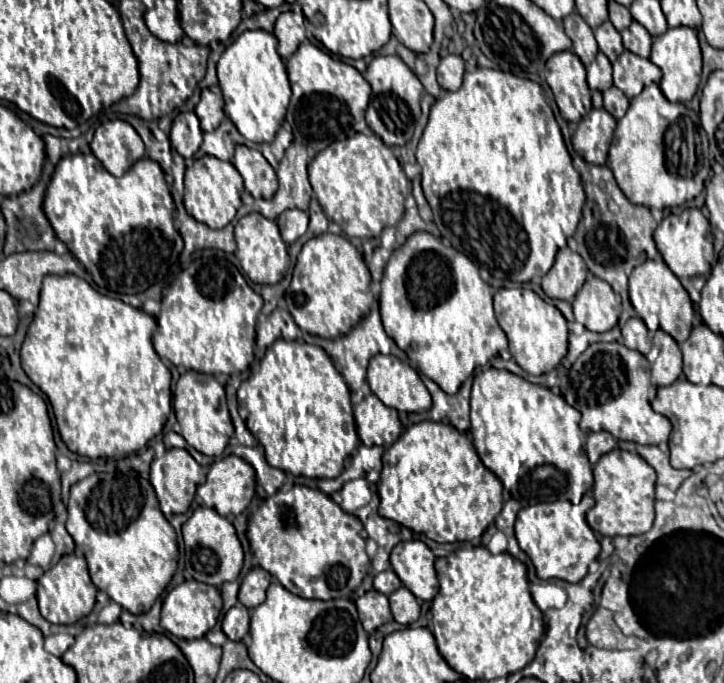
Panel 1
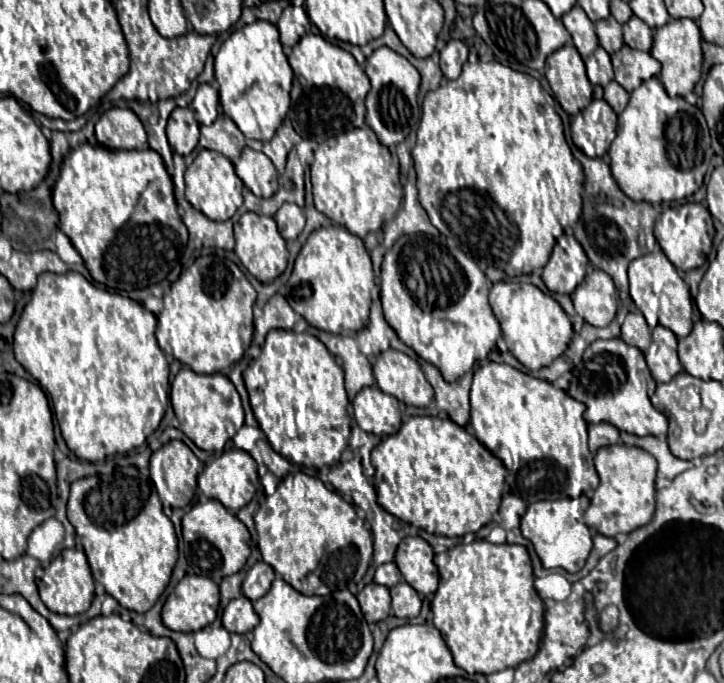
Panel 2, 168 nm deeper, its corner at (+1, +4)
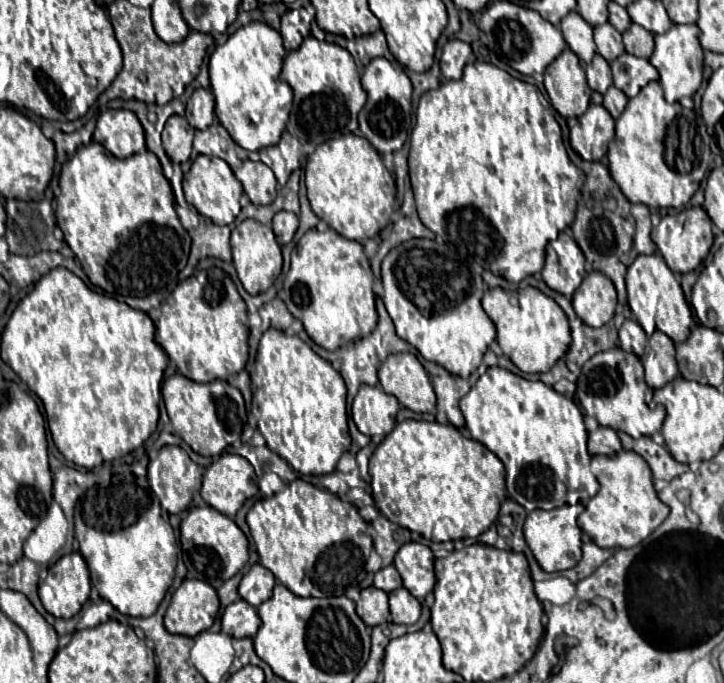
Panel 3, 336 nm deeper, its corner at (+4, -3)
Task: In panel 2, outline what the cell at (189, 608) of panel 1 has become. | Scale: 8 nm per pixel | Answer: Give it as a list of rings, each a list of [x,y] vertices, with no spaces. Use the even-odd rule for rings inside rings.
[[[188,574],[168,596],[162,622],[176,632],[196,632],[216,620],[218,604],[220,592],[216,582],[206,576]]]

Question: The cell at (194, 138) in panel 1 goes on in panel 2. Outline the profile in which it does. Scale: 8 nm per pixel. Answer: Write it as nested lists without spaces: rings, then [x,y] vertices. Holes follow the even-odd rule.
[[[176,108],[166,126],[168,142],[180,156],[188,156],[198,144],[198,122],[190,108]]]

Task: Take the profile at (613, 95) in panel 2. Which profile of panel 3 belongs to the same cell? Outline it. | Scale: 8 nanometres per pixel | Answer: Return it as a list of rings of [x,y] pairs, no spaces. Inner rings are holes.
[[[611,85],[611,87],[607,89],[607,93],[603,95],[603,107],[609,111],[609,115],[611,115],[613,119],[617,119],[617,117],[623,113],[625,105],[627,105],[627,95],[621,93],[617,87]]]

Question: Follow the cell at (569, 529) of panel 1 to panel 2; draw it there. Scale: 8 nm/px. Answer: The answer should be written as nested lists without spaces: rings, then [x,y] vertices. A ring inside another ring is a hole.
[[[560,498],[560,500],[542,500],[528,506],[526,514],[522,516],[522,534],[534,544],[536,554],[542,560],[544,568],[564,568],[568,572],[582,570],[590,550],[592,550],[592,536],[588,526],[584,524],[582,516],[588,508],[588,498],[574,500],[574,498]]]

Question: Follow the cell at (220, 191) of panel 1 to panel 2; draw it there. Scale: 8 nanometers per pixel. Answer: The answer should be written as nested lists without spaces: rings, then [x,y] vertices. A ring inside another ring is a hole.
[[[200,150],[186,170],[186,198],[210,220],[230,220],[234,212],[242,206],[242,190],[244,184],[236,176],[232,162],[222,154],[216,154],[214,150]]]

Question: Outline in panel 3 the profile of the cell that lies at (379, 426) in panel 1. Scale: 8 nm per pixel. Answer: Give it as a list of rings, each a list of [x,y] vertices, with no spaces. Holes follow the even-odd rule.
[[[361,385],[351,405],[351,417],[357,429],[367,437],[389,435],[395,427],[397,411],[399,401],[393,395],[387,395],[379,385]]]

